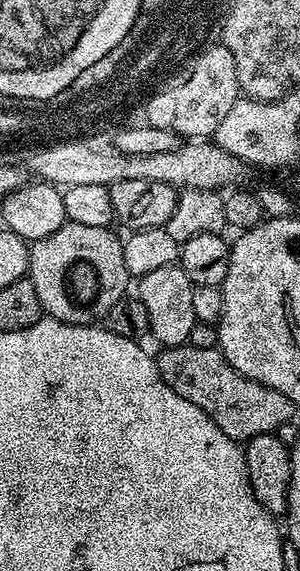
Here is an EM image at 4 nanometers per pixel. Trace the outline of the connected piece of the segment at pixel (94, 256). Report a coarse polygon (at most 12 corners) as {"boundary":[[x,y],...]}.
{"boundary":[[66,222],[30,246],[56,322],[98,322],[126,294],[122,240]]}

